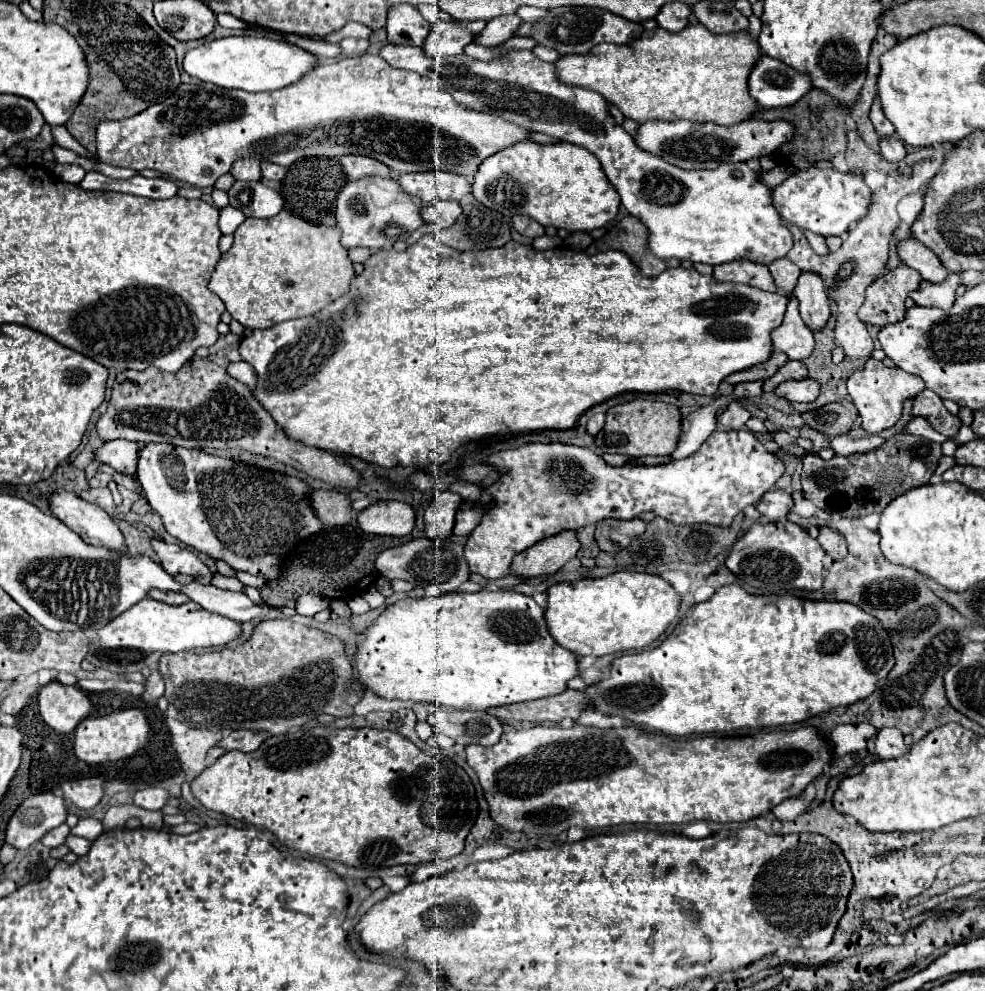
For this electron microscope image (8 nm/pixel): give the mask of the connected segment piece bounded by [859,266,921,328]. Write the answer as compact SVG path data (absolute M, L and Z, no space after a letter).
M899 266L883 276L879 276L869 288L867 288L867 300L865 304L861 306L859 310L859 318L865 322L865 324L871 324L871 326L885 326L885 324L893 324L893 322L899 322L901 320L901 312L905 310L905 296L909 292L913 292L915 288L919 288L919 282L921 282L921 276L919 272L915 272L913 268L907 268L907 266Z

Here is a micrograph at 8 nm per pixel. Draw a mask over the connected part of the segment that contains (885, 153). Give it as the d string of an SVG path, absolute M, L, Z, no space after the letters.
M889 136L889 138L881 138L881 156L887 162L901 162L907 156L907 150L901 140Z

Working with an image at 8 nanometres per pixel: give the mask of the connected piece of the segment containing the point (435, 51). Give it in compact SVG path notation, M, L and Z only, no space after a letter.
M483 20L477 22L461 22L461 24L449 24L449 22L437 22L431 26L431 34L425 40L423 54L431 56L435 60L459 56L463 54L463 48L471 44L473 36L477 36L485 28Z

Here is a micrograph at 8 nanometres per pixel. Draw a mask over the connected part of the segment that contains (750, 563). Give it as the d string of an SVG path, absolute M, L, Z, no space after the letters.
M793 522L753 524L733 546L727 568L747 586L759 592L791 592L819 590L823 586L823 556L825 550L807 530Z

